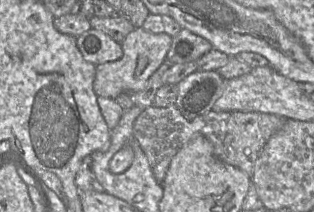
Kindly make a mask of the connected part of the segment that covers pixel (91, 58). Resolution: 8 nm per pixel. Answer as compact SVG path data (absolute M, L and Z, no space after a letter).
M93 28L79 35L76 44L83 58L95 66L119 60L123 55L120 43Z

